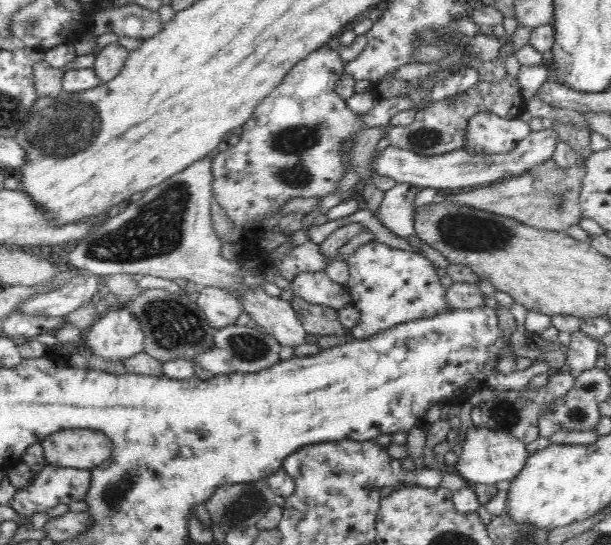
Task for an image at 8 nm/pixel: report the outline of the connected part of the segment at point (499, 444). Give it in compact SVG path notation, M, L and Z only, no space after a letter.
M473 426L466 431L467 435L463 441L462 453L452 467L455 473L474 483L493 485L496 485L497 482L506 482L506 480L510 482L518 474L521 474L530 455L526 450L525 442L502 430Z

